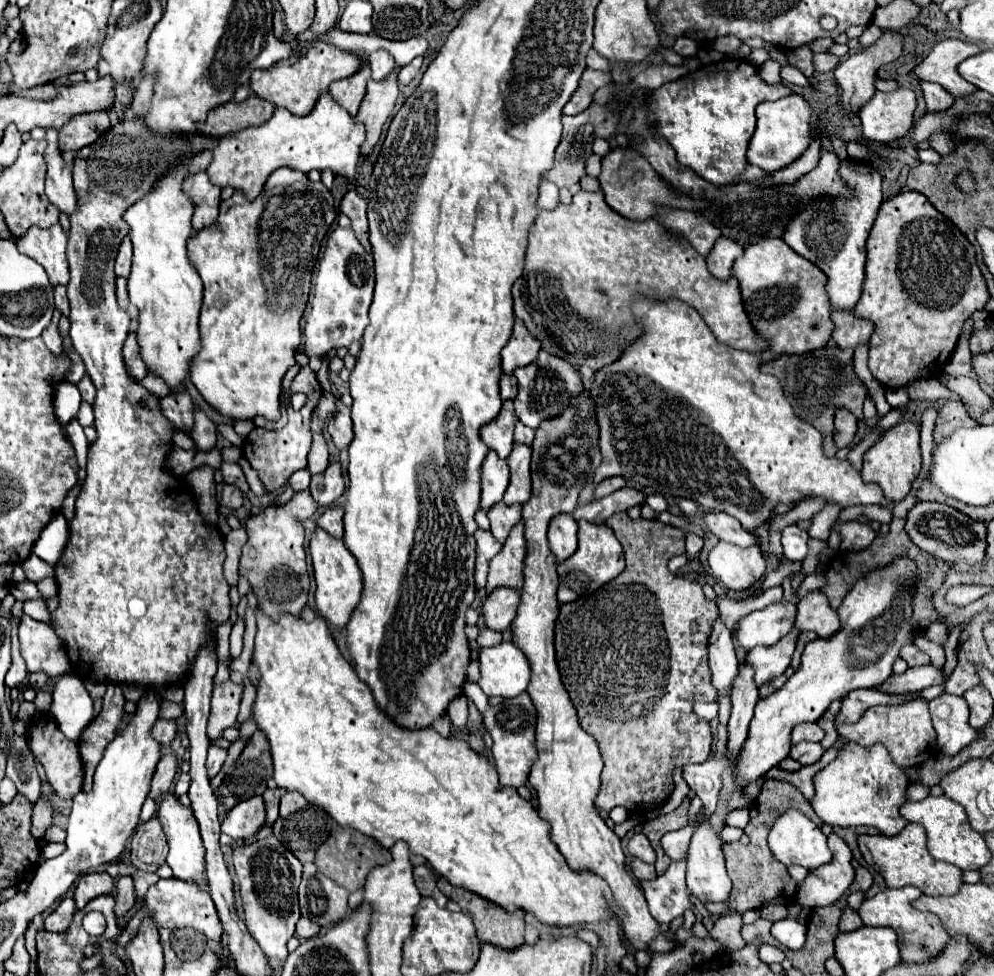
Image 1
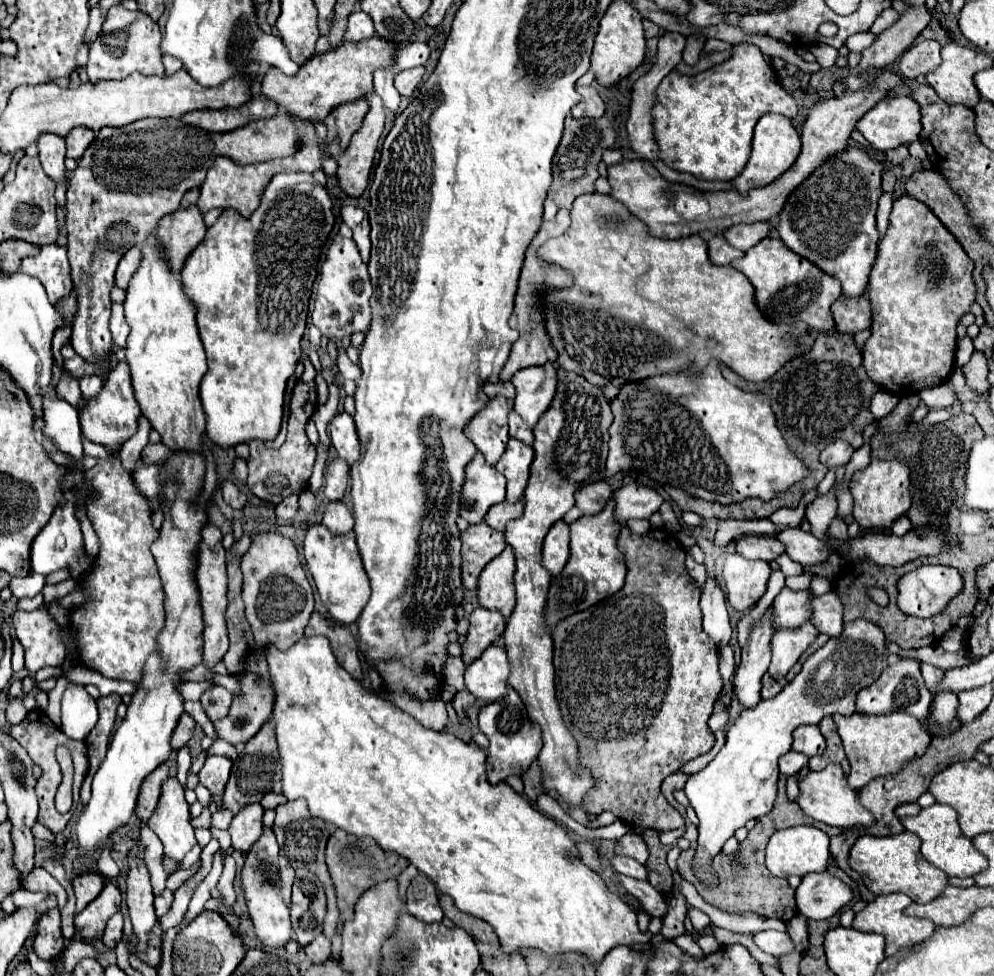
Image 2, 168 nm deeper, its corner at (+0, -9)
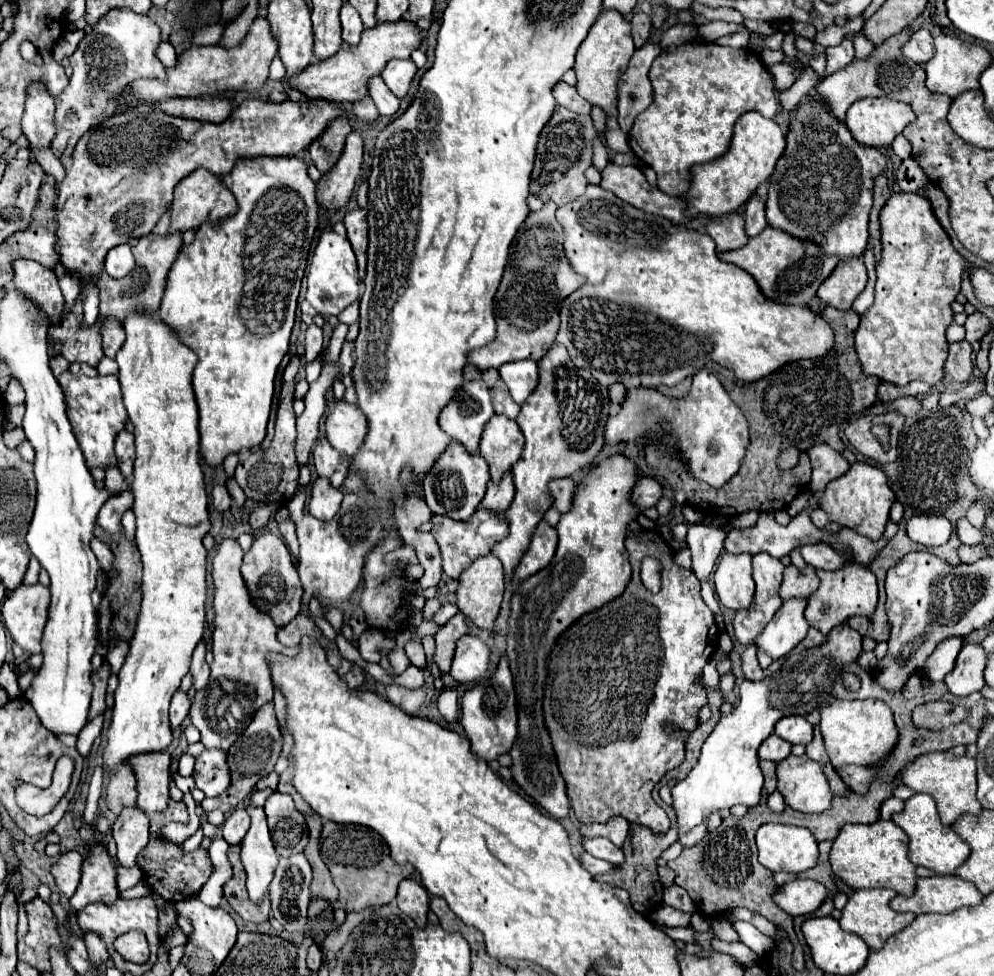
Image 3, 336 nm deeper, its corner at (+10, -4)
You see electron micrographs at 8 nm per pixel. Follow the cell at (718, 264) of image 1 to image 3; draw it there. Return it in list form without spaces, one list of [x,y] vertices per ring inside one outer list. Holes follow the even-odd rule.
[[[730,215],[730,219],[708,223],[706,233],[714,239],[718,253],[740,249],[748,241],[746,233],[742,231],[742,215]]]

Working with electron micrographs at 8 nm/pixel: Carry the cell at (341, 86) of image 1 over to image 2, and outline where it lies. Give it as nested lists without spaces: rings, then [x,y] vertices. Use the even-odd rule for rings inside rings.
[[[360,98],[360,100],[350,102],[350,104],[342,104],[336,110],[332,110],[324,120],[324,124],[328,126],[328,140],[338,138],[340,148],[346,150],[352,134],[358,132],[366,112],[368,112],[366,98]]]

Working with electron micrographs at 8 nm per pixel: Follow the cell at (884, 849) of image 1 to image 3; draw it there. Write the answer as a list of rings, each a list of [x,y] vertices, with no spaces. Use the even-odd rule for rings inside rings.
[[[876,821],[872,825],[844,825],[832,843],[832,871],[852,889],[890,887],[910,897],[916,889],[916,865],[908,859],[908,835],[894,821]]]

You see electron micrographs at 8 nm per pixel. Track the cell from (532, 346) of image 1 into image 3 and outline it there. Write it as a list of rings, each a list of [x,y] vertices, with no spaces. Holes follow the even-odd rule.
[[[554,201],[544,203],[540,211],[528,215],[526,223],[516,233],[502,283],[494,297],[494,317],[498,323],[498,335],[490,345],[470,353],[470,363],[476,365],[480,371],[492,367],[498,369],[500,365],[518,359],[540,361],[554,345],[554,337],[558,333],[560,325],[558,305],[586,281],[582,275],[574,273],[568,267],[568,261],[562,251],[564,231],[562,225],[556,221],[554,213],[556,213],[556,203]]]

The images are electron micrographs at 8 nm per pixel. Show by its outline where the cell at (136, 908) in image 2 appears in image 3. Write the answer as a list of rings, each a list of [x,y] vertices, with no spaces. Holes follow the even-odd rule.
[[[136,807],[130,811],[122,811],[114,825],[112,825],[112,835],[118,845],[118,863],[126,869],[136,867],[138,853],[148,845],[150,839],[150,825],[148,817],[142,815]]]

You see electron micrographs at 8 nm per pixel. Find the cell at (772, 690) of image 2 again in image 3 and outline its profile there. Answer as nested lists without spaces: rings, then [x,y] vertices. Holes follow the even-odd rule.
[[[750,645],[746,647],[746,651],[742,653],[742,671],[744,671],[744,677],[748,681],[762,681],[764,679],[764,671],[760,669],[758,665],[758,659],[756,659],[756,647]]]

